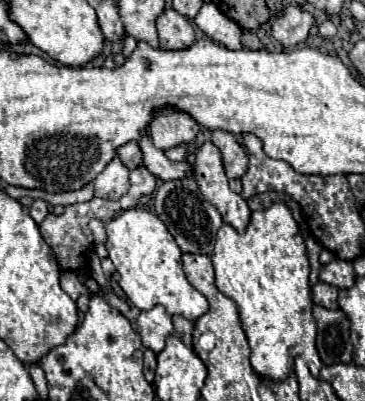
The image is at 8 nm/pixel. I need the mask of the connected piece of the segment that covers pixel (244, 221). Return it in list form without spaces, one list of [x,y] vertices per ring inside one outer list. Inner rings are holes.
[[[204,143],[196,153],[194,175],[202,195],[218,209],[224,223],[234,227],[238,233],[244,233],[250,221],[250,209],[246,201],[230,189],[220,151],[214,143]]]

